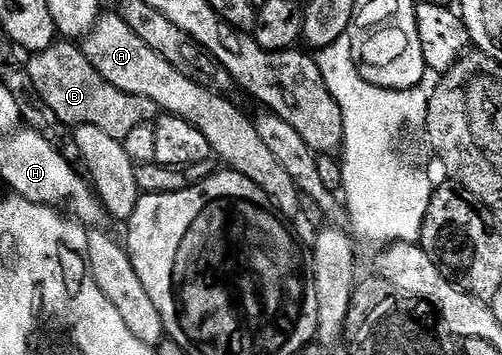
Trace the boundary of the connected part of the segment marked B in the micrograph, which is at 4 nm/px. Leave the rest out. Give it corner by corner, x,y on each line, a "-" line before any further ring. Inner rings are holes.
75,43
52,44
44,52
35,53
26,67
38,94
42,94
42,102
46,102
46,106
50,106
50,110
70,126
98,126
98,130
106,130
110,138
123,142
130,130
138,130
138,126
143,124
151,125
161,115
158,102
150,102
150,98
138,98
110,86
110,82
90,66

